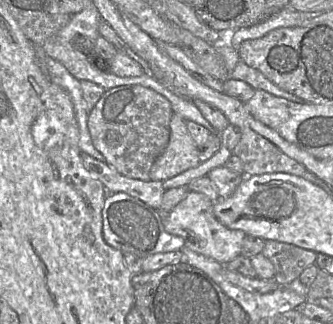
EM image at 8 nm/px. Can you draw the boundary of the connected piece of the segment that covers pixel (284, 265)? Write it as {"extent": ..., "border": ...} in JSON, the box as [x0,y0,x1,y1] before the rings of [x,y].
{"extent":[261,240,317,286],"border":[[[265,240],[261,252],[274,266],[274,280],[279,286],[288,285],[310,265],[315,264],[317,253],[293,244]]]}

